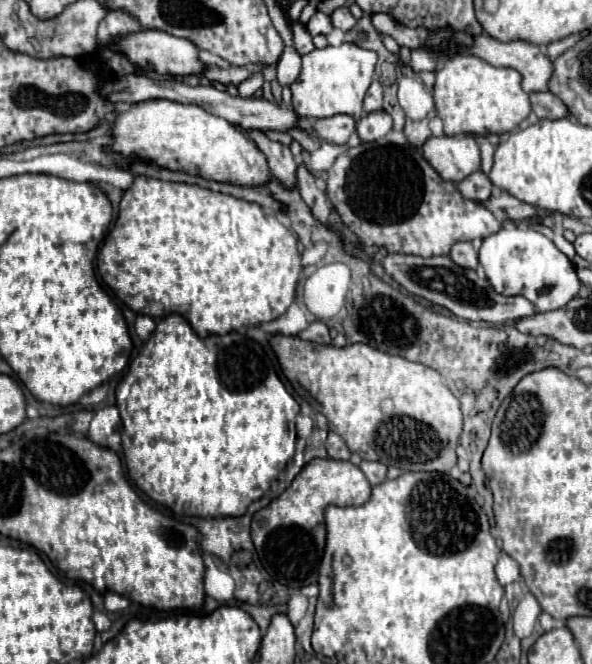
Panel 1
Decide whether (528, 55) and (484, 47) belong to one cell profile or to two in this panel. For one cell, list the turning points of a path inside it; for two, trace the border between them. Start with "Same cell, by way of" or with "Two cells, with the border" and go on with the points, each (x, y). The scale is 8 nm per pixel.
Same cell, by way of (520, 53)

